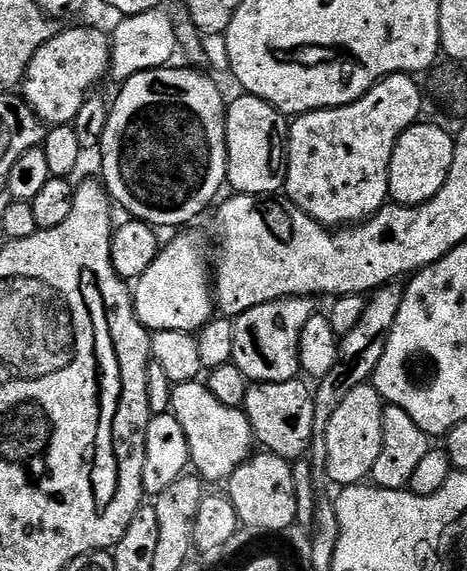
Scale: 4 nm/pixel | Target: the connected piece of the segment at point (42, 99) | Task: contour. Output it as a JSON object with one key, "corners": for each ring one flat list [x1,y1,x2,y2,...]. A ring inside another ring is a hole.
{"corners":[[91,26,60,29,29,60,29,68,21,83,21,98,48,127,74,123,77,112,87,102,91,90,108,77,111,66,111,40]]}

